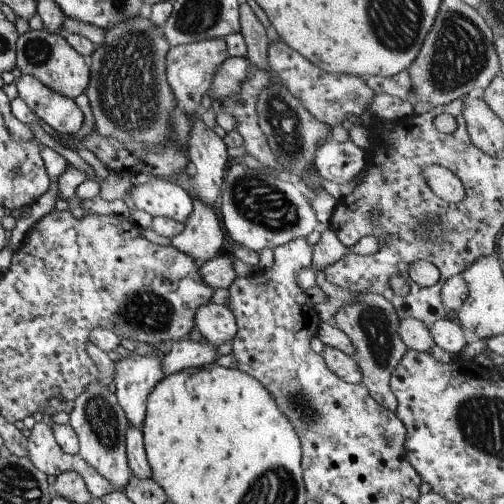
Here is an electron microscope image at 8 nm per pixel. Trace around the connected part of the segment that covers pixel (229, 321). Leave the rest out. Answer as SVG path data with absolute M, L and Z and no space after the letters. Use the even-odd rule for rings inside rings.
M208 303L198 307L195 312L195 326L198 327L204 339L214 346L232 340L237 333L237 322L230 307Z

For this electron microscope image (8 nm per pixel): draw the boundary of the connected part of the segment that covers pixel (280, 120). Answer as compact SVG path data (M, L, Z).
M272 83L259 94L257 111L258 124L267 136L270 148L278 159L281 168L290 172L290 177L294 178L295 182L302 188L308 188L312 192L310 204L319 224L324 224L328 228L337 200L319 184L322 178L314 168L313 156L320 146L320 139L326 140L328 138L331 140L332 127L316 120L295 96L292 96L286 88L280 86L280 83Z

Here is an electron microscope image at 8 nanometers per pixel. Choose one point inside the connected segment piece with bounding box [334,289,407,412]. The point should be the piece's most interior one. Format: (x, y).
(371, 321)

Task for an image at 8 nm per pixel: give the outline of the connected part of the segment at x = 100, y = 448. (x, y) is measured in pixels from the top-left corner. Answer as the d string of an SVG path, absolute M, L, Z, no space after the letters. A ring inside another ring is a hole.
M100 379L91 382L85 391L76 397L74 408L69 413L69 423L78 435L80 456L123 492L132 475L127 461L125 443L125 434L130 424L113 387L106 386Z

